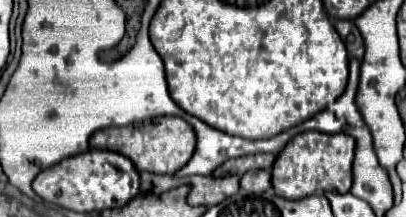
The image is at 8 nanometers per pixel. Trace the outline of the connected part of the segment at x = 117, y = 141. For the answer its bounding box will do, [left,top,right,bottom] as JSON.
[90,116,196,174]

